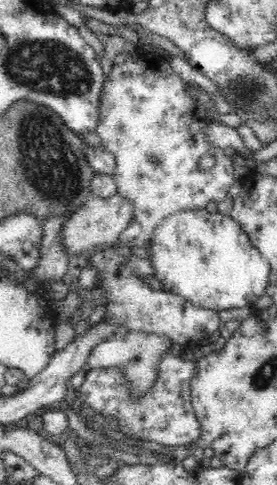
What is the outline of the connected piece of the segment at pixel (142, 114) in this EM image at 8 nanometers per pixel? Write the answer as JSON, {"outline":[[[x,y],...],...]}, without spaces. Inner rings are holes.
{"outline":[[[153,54],[143,60],[131,58],[113,65],[103,83],[96,131],[104,148],[113,153],[116,161],[112,173],[117,184],[116,193],[133,204],[133,219],[118,239],[128,248],[147,250],[153,229],[165,217],[189,209],[205,209],[211,201],[223,201],[235,182],[233,159],[207,142],[205,129],[212,118],[185,92],[186,84],[171,70],[165,58],[161,61]],[[205,155],[214,157],[212,169],[199,168],[199,161]]]}

